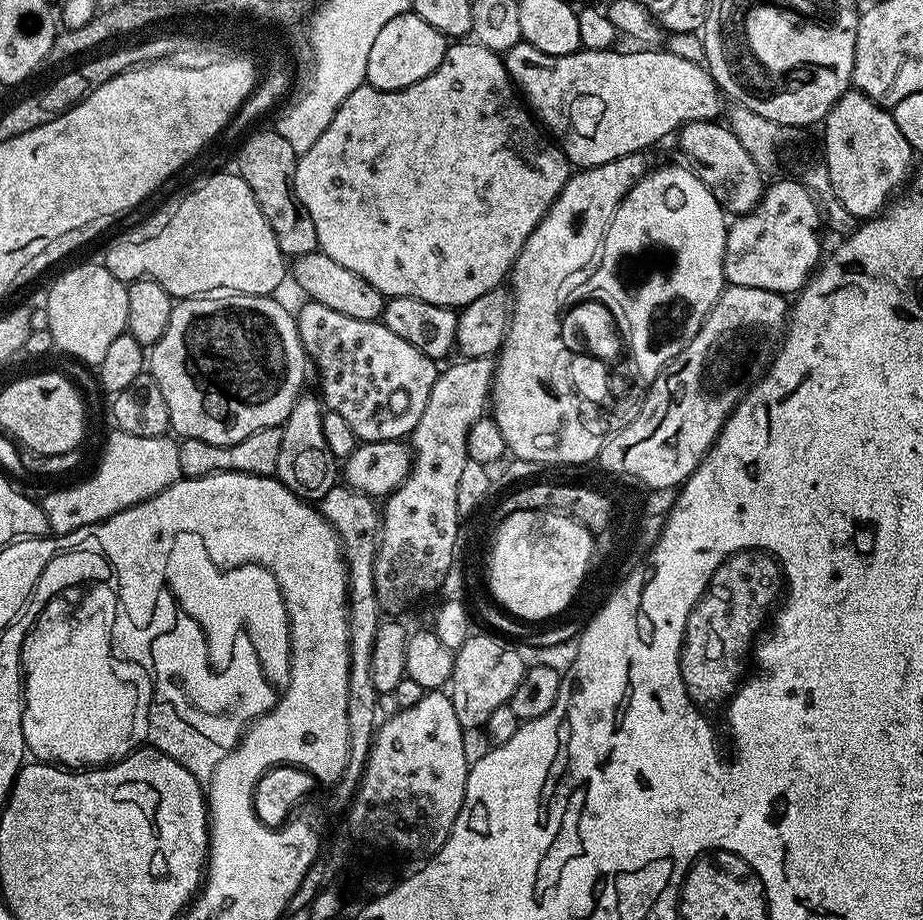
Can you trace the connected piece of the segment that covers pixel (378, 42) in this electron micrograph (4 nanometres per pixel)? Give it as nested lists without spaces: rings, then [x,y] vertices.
[[[411,10],[398,14],[398,18],[390,18],[378,38],[374,38],[374,46],[370,50],[370,62],[366,62],[366,81],[371,87],[383,92],[393,92],[399,88],[408,88],[414,82],[422,82],[444,61],[448,55],[449,41],[430,22],[422,22],[418,14]]]

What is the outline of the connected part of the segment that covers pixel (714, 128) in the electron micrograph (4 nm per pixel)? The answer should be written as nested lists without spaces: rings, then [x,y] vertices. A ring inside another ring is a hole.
[[[699,120],[689,124],[681,124],[678,129],[680,136],[680,152],[691,162],[690,167],[703,184],[714,194],[720,207],[728,214],[743,214],[750,212],[764,196],[766,179],[761,165],[746,154],[746,146],[738,142],[731,127],[716,120]]]

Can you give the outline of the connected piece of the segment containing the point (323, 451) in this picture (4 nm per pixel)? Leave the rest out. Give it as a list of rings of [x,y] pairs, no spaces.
[[[308,394],[301,395],[282,425],[282,443],[278,452],[278,464],[275,466],[275,477],[288,490],[299,496],[318,502],[338,484],[338,461],[330,453],[325,435],[322,434],[322,416],[324,413],[321,401]]]

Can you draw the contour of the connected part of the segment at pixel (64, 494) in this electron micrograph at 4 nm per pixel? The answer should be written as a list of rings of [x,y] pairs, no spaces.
[[[112,430],[104,444],[104,453],[100,456],[96,473],[89,480],[73,488],[64,488],[61,492],[52,492],[42,500],[49,529],[62,538],[74,530],[100,524],[130,506],[138,506],[154,498],[154,494],[166,490],[166,486],[181,479],[179,449],[179,443],[168,434],[142,438],[138,434]]]

